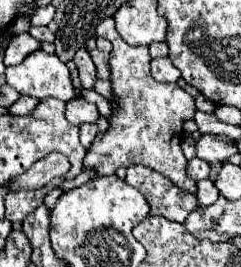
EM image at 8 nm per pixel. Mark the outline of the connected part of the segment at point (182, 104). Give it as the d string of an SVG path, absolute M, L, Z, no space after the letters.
M106 17L98 27L96 33L100 37L106 37L112 43L110 51L110 69L112 69L112 91L118 99L118 113L110 119L110 129L106 133L98 133L92 145L88 147L88 153L84 157L84 171L94 169L98 175L114 175L116 169L120 167L130 167L130 165L144 165L150 167L158 173L162 173L166 179L170 179L178 189L196 193L196 183L188 179L186 175L186 157L180 149L180 139L182 139L182 123L188 119L194 119L196 107L194 107L194 97L188 95L184 89L180 89L178 83L158 83L150 77L150 53L148 47L132 47L128 45L116 31L114 19Z

